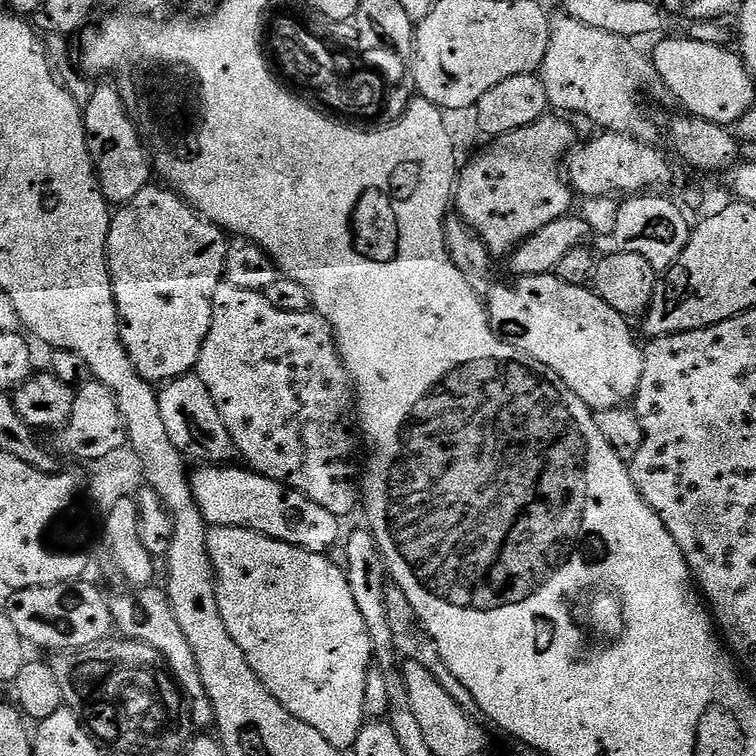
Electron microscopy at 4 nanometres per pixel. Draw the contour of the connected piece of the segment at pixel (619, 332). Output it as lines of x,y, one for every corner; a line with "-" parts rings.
555,274
522,276
515,283
497,283
486,297
488,320
497,336
530,358
542,362
542,366
554,370
554,374
558,374
558,378
562,378
562,382
582,398
589,410
605,412
631,405
636,398
638,382
642,382
644,350
639,343
636,345
632,328
628,325
631,323
626,317
597,296
591,287
568,285

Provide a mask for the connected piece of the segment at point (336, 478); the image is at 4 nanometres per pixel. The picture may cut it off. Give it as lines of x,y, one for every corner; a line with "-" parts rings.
221,282
218,290
214,290
210,334
206,334
206,342
202,346
202,354
198,358
194,372
202,378
202,382
206,382
206,390
210,390
210,398
214,398
214,406
218,406
218,414
222,414
222,422
226,422
226,430
232,439
233,449
245,460
241,461
251,471
262,474
266,478
274,478
287,488
298,490
306,498
318,502
318,506
326,506
326,510
330,510
330,514
335,516
347,518
355,508
357,511
362,488
358,483
358,464
356,468
358,436
354,431
354,389
348,371
344,368
342,358
336,349
336,340
332,337
330,326
318,313
309,310
302,314
289,314
266,302
262,292
238,290
238,286

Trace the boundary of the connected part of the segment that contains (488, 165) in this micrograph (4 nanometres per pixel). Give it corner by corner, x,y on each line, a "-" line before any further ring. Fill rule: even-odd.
546,114
538,122
534,122
530,126
522,126
518,130
514,130
510,134
505,136
497,136
491,141
492,144
485,152
480,152
468,165
461,167
458,172
458,179
456,187
454,189
454,212
455,215
459,216
461,220
466,222
466,226
470,226
478,234
478,238
482,238
482,242
486,242
489,252
492,253
493,257
504,258
516,249
517,246
524,243
526,238
530,238
538,230
542,230
542,226
546,226
550,222
554,222
558,218
569,215
573,211
572,208
572,196
574,197
574,189
566,179
565,164
566,157
571,153
574,145
577,143
576,132
567,124
564,119
556,114

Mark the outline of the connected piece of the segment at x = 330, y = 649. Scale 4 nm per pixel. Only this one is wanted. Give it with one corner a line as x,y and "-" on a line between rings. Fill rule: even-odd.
212,528
208,534
208,553
216,575
216,597
218,598
218,610
222,614
222,622
226,622
226,630
230,630
230,638
234,638
238,646
242,646
242,654
246,654
246,662
250,662
254,674
258,674
262,686
266,686
266,690
270,690
270,694
274,694
274,698
278,698
278,702
282,702
282,706
286,706
286,710
290,710
294,718
306,722
306,726
314,726
314,730
318,730
318,734
322,734
326,742
330,742
341,750
351,749
356,743
361,728
366,723
363,714
366,676
374,663
370,634
367,633
362,614
359,613
358,605
354,602
345,569
339,568
327,555
307,552
304,548
290,546
286,542
263,536
260,532
251,532
245,528

